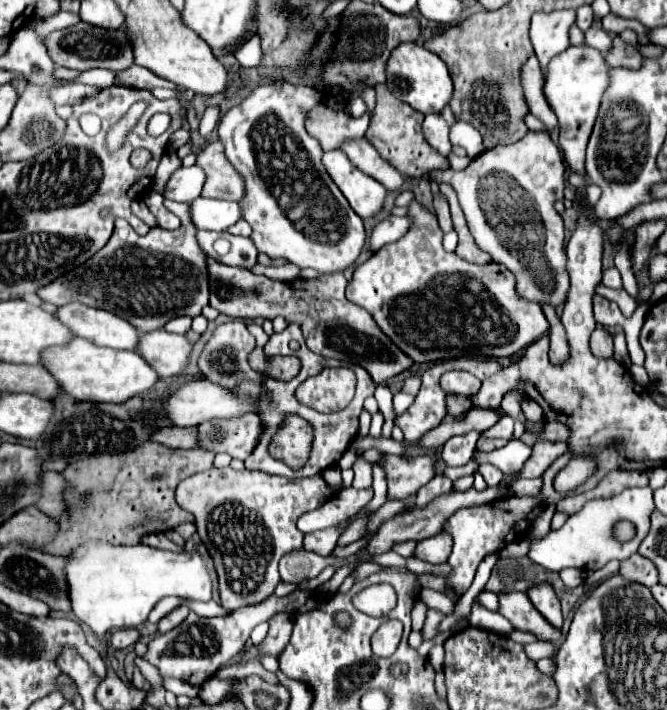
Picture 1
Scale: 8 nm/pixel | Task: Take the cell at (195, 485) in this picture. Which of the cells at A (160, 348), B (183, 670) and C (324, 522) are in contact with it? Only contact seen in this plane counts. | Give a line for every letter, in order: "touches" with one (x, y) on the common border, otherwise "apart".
A: apart
B: touches (252, 606)
C: touches (309, 511)

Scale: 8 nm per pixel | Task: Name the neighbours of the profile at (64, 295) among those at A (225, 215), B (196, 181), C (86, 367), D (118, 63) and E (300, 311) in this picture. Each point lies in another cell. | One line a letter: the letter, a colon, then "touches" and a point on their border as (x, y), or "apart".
A: touches (191, 217)
B: touches (177, 201)
C: apart
D: apart
E: touches (207, 278)

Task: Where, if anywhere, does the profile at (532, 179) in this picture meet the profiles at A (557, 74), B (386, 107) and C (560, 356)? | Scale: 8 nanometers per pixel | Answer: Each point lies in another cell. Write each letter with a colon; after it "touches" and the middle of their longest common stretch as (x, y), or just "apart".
A: touches (562, 154)
B: touches (439, 169)
C: touches (549, 306)

